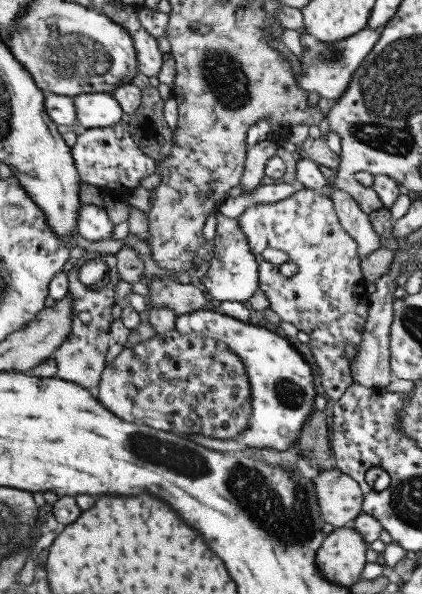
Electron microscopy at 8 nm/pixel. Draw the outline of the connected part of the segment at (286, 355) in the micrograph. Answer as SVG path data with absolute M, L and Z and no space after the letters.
M210 307L177 316L173 328L179 334L198 334L226 344L244 363L250 385L249 428L242 430L233 440L216 440L200 434L184 434L184 437L220 452L246 451L246 448L274 448L280 451L286 450L292 442L297 442L304 422L308 420L310 412L315 410L316 392L312 385L312 368L287 340L264 327L230 318Z

